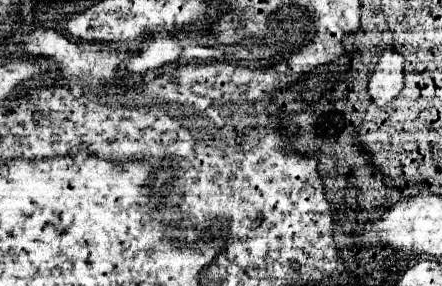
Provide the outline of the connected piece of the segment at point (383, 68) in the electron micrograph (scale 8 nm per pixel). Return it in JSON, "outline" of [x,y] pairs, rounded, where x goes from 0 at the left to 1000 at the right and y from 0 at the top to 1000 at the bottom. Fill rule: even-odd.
{"outline":[[[887,164],[864,171],[860,213],[851,220],[851,241],[837,262],[837,290],[833,290],[833,325],[855,374],[869,374],[905,325],[914,297],[910,234],[914,234],[910,185],[900,185]]]}

